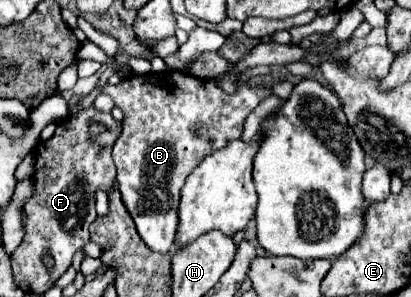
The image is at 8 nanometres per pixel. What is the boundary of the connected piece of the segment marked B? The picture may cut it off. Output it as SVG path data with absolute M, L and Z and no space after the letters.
M149 72L149 74L143 74L143 76L131 74L131 76L127 76L127 78L121 78L121 82L115 84L115 86L107 84L103 90L105 90L105 92L113 98L113 102L115 102L119 108L123 108L123 112L125 112L125 118L123 118L123 134L119 136L119 140L117 140L115 146L113 146L113 162L115 162L117 172L119 172L119 174L117 174L117 184L119 184L119 192L121 192L123 204L125 204L127 212L131 214L131 218L133 218L133 222L135 222L135 226L137 226L137 232L139 232L139 236L143 238L143 242L145 242L153 252L167 254L167 252L171 252L171 248L173 248L173 244L175 244L175 228L179 226L179 210L177 210L177 208L179 208L179 192L181 192L181 188L183 188L187 176L195 170L195 166L199 166L199 162L201 162L207 154L211 154L211 152L217 150L217 148L223 148L229 140L235 140L235 138L241 136L245 118L255 110L255 106L257 106L261 100L265 100L269 94L273 94L273 92L271 92L271 86L265 84L265 86L255 86L255 88L251 88L247 82L239 80L235 94L227 94L227 92L223 92L223 90L219 88L217 80L199 80L199 78L195 78L195 76L187 74L187 72L161 72L161 74Z

